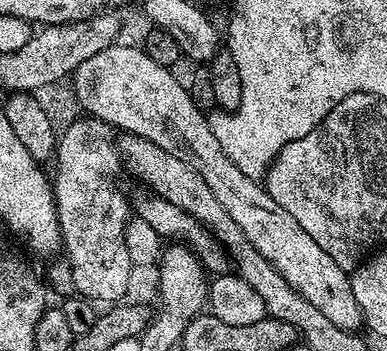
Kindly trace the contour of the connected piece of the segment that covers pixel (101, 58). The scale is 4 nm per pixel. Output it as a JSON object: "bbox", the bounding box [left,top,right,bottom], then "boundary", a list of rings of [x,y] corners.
{"bbox":[70,44,364,331],"boundary":[[[113,44],[102,48],[98,56],[90,56],[90,60],[82,60],[78,68],[70,75],[72,94],[81,106],[85,115],[100,118],[108,126],[119,128],[126,134],[137,134],[140,138],[158,144],[158,148],[166,148],[178,160],[186,160],[202,180],[206,180],[210,192],[214,192],[218,204],[226,208],[230,220],[242,228],[246,240],[276,271],[318,312],[322,312],[338,328],[359,331],[364,326],[364,317],[358,308],[358,300],[354,300],[352,279],[349,271],[344,270],[318,244],[314,244],[309,236],[274,200],[267,189],[257,179],[246,176],[246,172],[238,169],[238,164],[222,152],[222,144],[218,144],[214,132],[210,132],[208,114],[198,109],[194,100],[188,95],[187,85],[172,75],[169,67],[150,60],[139,45],[120,46]]]}

